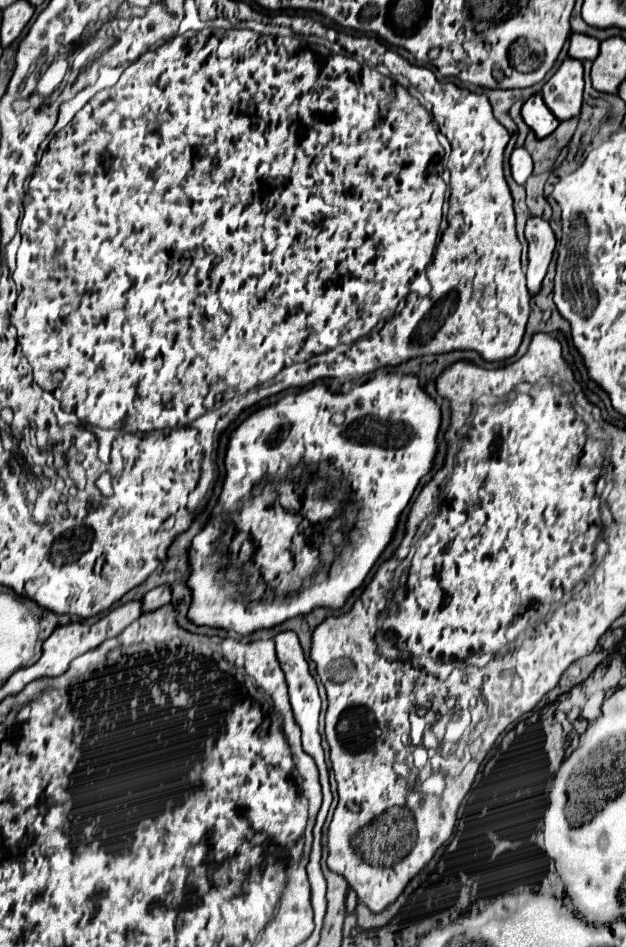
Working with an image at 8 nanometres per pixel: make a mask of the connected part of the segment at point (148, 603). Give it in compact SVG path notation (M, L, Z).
M163 584L163 586L157 586L153 588L151 592L147 592L143 596L143 612L147 610L155 610L159 606L165 606L171 602L171 586L169 584Z

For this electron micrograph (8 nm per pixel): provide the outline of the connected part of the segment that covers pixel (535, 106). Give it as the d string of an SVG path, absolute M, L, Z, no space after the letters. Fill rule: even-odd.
M533 94L533 96L523 104L521 116L523 116L525 124L527 124L539 138L549 136L549 134L559 126L559 120L557 120L557 118L553 116L553 112L545 106L541 94Z

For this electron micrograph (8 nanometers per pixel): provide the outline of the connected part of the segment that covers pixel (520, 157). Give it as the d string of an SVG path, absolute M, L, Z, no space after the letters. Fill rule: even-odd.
M519 146L513 148L509 164L511 164L511 174L513 174L515 182L525 184L525 180L531 176L531 170L533 170L533 162L531 162L529 152L525 148L519 148Z

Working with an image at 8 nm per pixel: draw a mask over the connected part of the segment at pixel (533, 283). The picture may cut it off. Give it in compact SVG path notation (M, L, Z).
M529 216L525 224L525 238L529 242L529 266L527 266L527 288L529 294L537 294L541 280L545 278L547 266L555 250L555 234L549 222L539 216Z

